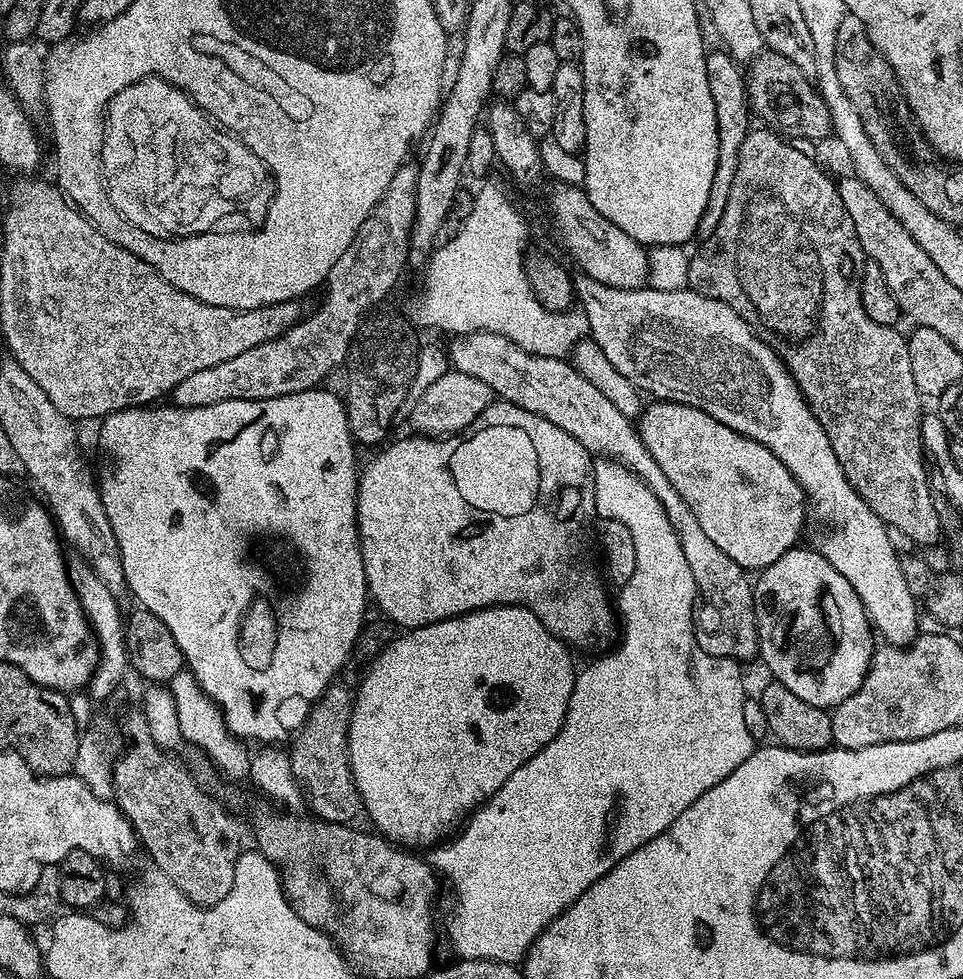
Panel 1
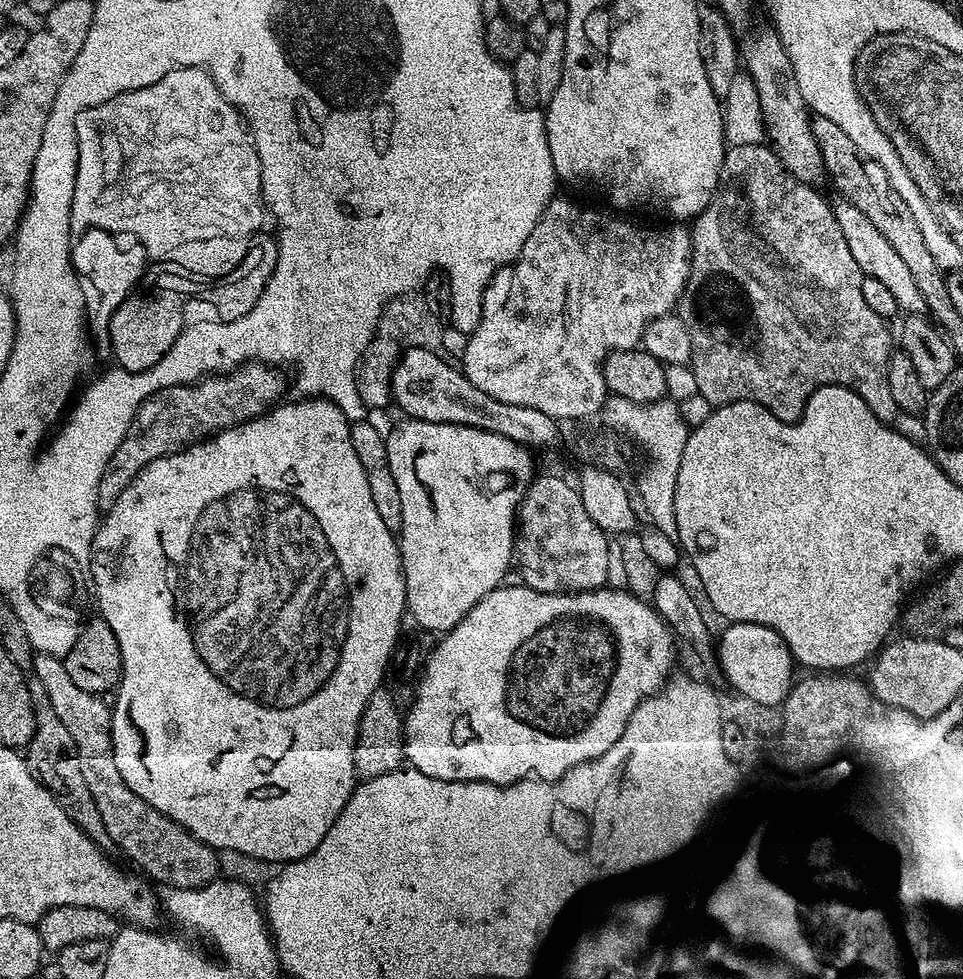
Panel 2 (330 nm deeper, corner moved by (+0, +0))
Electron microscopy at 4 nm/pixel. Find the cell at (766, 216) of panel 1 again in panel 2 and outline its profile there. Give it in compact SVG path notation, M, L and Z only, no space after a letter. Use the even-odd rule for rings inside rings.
M733 143L731 147L724 153L724 161L720 167L720 181L716 187L716 192L712 196L712 201L706 206L706 210L701 212L696 217L694 223L691 225L690 231L692 233L692 261L690 262L690 270L688 271L688 281L684 287L684 292L680 296L678 305L678 314L686 322L686 330L690 330L690 346L692 347L692 358L690 361L690 369L692 368L692 376L696 379L695 391L700 393L707 402L713 406L722 404L733 404L739 400L753 400L756 404L761 404L766 410L770 410L770 414L774 414L780 420L795 422L800 419L804 412L804 407L809 398L814 394L814 390L818 390L822 386L830 386L837 384L843 388L854 390L858 394L858 398L862 398L862 402L866 402L866 406L870 406L870 410L874 410L874 414L884 424L892 424L898 411L894 398L890 395L890 378L888 377L888 367L890 366L890 358L894 351L894 332L890 327L889 321L884 320L878 314L874 314L874 310L870 310L870 306L866 306L865 298L862 294L862 278L864 273L861 272L858 262L854 262L854 258L850 255L850 246L846 246L846 238L842 235L842 226L838 226L838 218L836 217L833 205L827 204L822 197L816 193L817 189L810 184L804 184L801 180L796 180L786 171L782 166L782 162L772 151L767 143L755 144L754 146L742 146L741 144Z

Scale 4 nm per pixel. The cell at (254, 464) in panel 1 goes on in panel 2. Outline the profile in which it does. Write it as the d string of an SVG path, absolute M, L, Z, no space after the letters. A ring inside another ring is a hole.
M296 398L296 399L300 399L300 400L296 400L296 401L294 401L294 402L293 402L293 404L284 404L284 403L285 403L285 402L280 402L280 403L277 403L277 404L276 404L276 405L275 405L275 406L273 406L273 407L271 407L271 408L269 408L269 409L268 409L268 411L267 411L267 412L265 412L265 413L264 413L264 415L262 415L262 416L255 416L255 417L254 417L254 419L253 419L253 420L248 420L248 421L247 421L247 422L246 422L246 423L245 423L245 424L239 424L239 425L238 425L238 426L234 426L234 427L233 427L233 428L228 428L228 429L226 429L226 431L224 431L224 432L217 432L217 433L216 433L216 435L215 435L215 436L209 436L209 437L208 437L208 439L207 439L207 440L200 440L200 441L198 441L198 442L197 442L197 443L196 443L196 444L192 444L192 445L191 445L191 446L189 446L189 448L184 448L184 449L183 449L183 450L181 450L181 452L175 452L175 453L174 453L174 454L170 454L170 455L169 455L169 456L163 456L163 457L162 457L162 458L154 458L154 462L150 462L150 463L149 463L149 464L148 464L148 465L147 465L147 466L145 466L145 467L144 467L144 468L143 468L143 470L141 470L141 471L140 471L140 472L139 472L139 473L138 473L138 475L137 475L137 476L136 476L136 477L135 477L135 478L133 478L133 481L132 481L132 482L130 482L130 484L129 484L129 485L128 485L128 486L126 486L126 490L122 490L122 494L118 494L118 502L114 502L114 506L110 506L110 507L109 507L109 508L108 508L108 509L106 509L106 511L105 511L105 512L104 512L104 513L103 513L103 516L102 516L102 519L101 519L101 520L100 520L100 521L99 521L99 524L98 524L98 527L97 527L97 530L96 530L96 536L95 536L95 538L93 538L93 540L92 540L92 574L91 574L91 577L90 577L90 584L91 584L91 587L92 587L92 588L93 588L93 589L94 589L94 604L97 604L97 606L98 606L98 607L100 607L100 612L98 612L98 616L99 616L99 619L101 619L101 620L105 620L105 622L106 622L106 623L107 623L107 624L108 624L108 625L109 625L109 626L110 626L110 630L111 630L111 631L112 631L112 633L113 633L113 634L114 634L114 638L115 638L115 639L116 639L116 645L117 645L117 646L118 646L118 650L119 650L119 651L120 651L120 683L119 683L119 685L118 685L118 687L117 687L117 688L116 688L116 689L115 689L115 692L114 692L114 697L115 697L115 696L116 696L116 704L115 704L115 700L114 700L114 703L113 703L113 704L112 704L112 705L111 705L111 710L112 710L112 753L113 753L113 754L114 754L114 766L118 766L118 774L122 774L122 782L126 782L126 786L130 786L130 790L134 790L134 794L138 794L138 798L142 798L142 802L146 802L146 803L147 803L147 804L149 804L149 805L150 805L150 806L154 806L154 810L158 810L158 811L159 811L159 812L161 812L161 813L162 813L162 814L166 814L166 815L167 815L167 816L169 816L169 817L170 817L170 818L171 818L171 820L173 820L173 821L174 821L174 822L178 822L178 823L179 823L179 824L181 824L181 825L182 825L182 827L183 827L183 828L184 828L184 829L186 829L186 831L188 831L188 832L189 832L189 834L190 834L190 835L191 835L191 836L193 836L193 837L194 837L194 838L198 838L198 839L199 839L199 840L201 840L201 842L203 842L203 843L204 843L204 844L208 844L208 845L209 845L209 846L210 846L210 847L212 847L212 849L213 849L213 850L219 850L219 851L220 851L220 852L221 852L221 853L223 853L223 852L222 852L222 851L224 851L224 852L237 852L237 854L238 854L238 855L240 855L240 856L249 856L249 858L250 858L250 859L252 859L252 860L269 860L269 862L270 862L270 863L272 863L272 864L276 864L276 865L275 865L275 866L283 866L283 865L285 865L285 864L287 864L287 863L289 863L289 862L291 862L291 861L293 861L293 860L301 860L301 859L302 859L302 857L303 857L303 856L308 856L308 855L309 855L309 854L311 854L311 852L312 852L312 851L313 851L313 850L314 850L314 849L315 849L315 848L317 848L317 846L319 846L319 844L320 844L320 843L321 843L321 842L322 842L322 838L326 838L326 834L327 834L327 833L328 833L328 831L329 831L329 830L330 830L330 826L331 826L331 825L332 825L332 824L333 824L333 822L334 822L334 821L336 821L336 819L337 819L337 818L338 818L338 814L339 814L339 813L340 813L340 811L342 811L342 810L343 810L343 808L344 808L344 807L345 807L345 806L346 806L346 802L347 802L347 801L348 801L348 799L349 799L349 798L350 798L350 794L351 794L351 793L352 793L352 790L353 790L353 788L355 788L355 787L356 787L356 785L357 785L357 783L358 783L358 777L357 777L357 775L356 775L356 772L355 772L355 766L354 766L354 750L355 750L355 744L356 744L356 735L357 735L357 734L358 734L358 733L359 733L359 720L360 720L360 718L361 718L361 716L362 716L362 714L363 714L363 710L364 710L364 707L365 707L365 706L366 706L366 705L367 705L367 702L368 702L368 699L369 699L369 698L370 698L370 696L371 696L371 694L372 694L372 692L374 692L374 691L375 691L375 690L376 690L376 688L378 688L378 687L381 687L381 685L383 685L383 684L384 684L384 672L385 672L385 671L386 671L386 669L387 669L387 668L388 668L388 659L389 659L389 658L390 658L390 657L391 657L391 656L392 656L392 651L394 651L394 650L395 650L395 648L396 648L396 642L397 642L397 640L399 640L399 639L400 639L400 637L401 637L401 635L402 635L402 633L401 633L401 630L400 630L400 628L399 628L399 618L401 618L401 616L402 616L402 614L403 614L403 612L404 612L404 610L405 610L405 609L406 609L406 605L405 605L405 602L404 602L404 571L403 571L403 570L402 570L402 562L401 562L401 561L400 561L400 546L399 546L399 543L398 543L398 540L397 540L397 537L396 537L396 536L395 536L395 535L394 535L394 534L393 534L393 532L392 532L392 531L391 531L391 530L390 530L390 529L388 529L388 527L387 527L387 526L386 526L386 522L382 522L382 518L381 518L381 517L380 517L380 516L379 516L379 514L378 514L378 510L377 510L377 508L376 508L376 507L375 507L375 506L374 506L374 498L370 498L370 485L369 485L369 483L368 483L368 482L367 482L367 478L366 478L366 471L364 471L364 470L363 470L363 468L362 468L362 464L361 464L361 462L359 462L359 460L358 460L358 456L357 456L357 455L356 455L356 453L355 453L355 452L354 452L354 445L353 445L353 443L352 443L352 441L351 441L351 440L350 440L350 432L351 432L351 423L350 423L350 421L349 421L349 420L348 420L348 419L346 419L346 417L344 417L344 415L343 415L343 414L342 414L342 412L341 412L341 411L340 411L340 410L338 410L338 406L337 406L337 405L336 405L336 404L334 404L334 403L332 403L332 401L331 401L331 400L326 400L326 399L323 399L323 398Z

